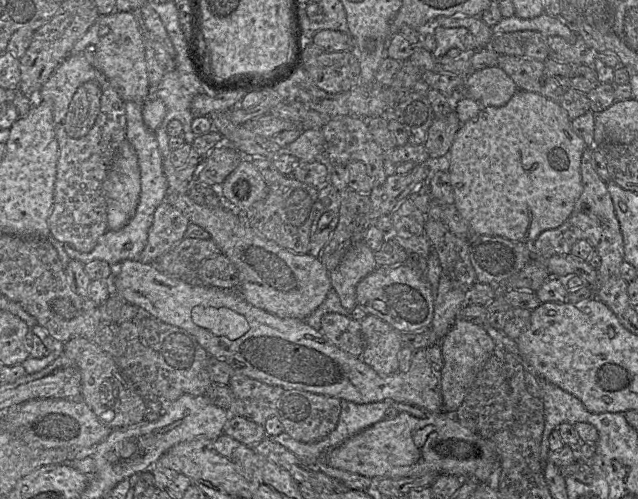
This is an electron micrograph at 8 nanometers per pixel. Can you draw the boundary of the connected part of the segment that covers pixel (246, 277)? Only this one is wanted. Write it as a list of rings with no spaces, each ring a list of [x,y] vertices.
[[[186,193],[175,199],[174,206],[191,223],[209,232],[220,252],[234,263],[240,279],[237,289],[248,303],[281,318],[307,318],[323,303],[332,288],[329,271],[310,253],[296,254],[265,239],[249,226],[245,216],[231,207],[224,196],[220,200],[221,206],[208,208],[194,202]]]

